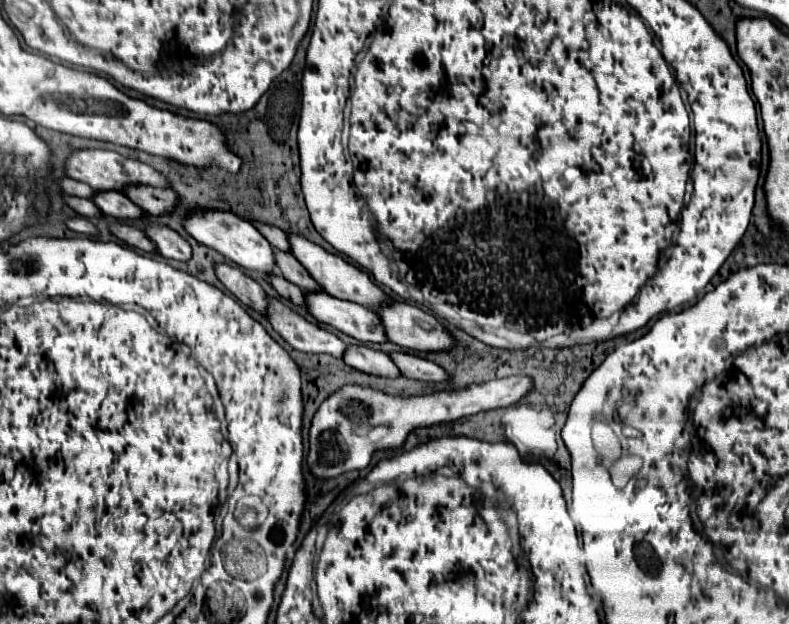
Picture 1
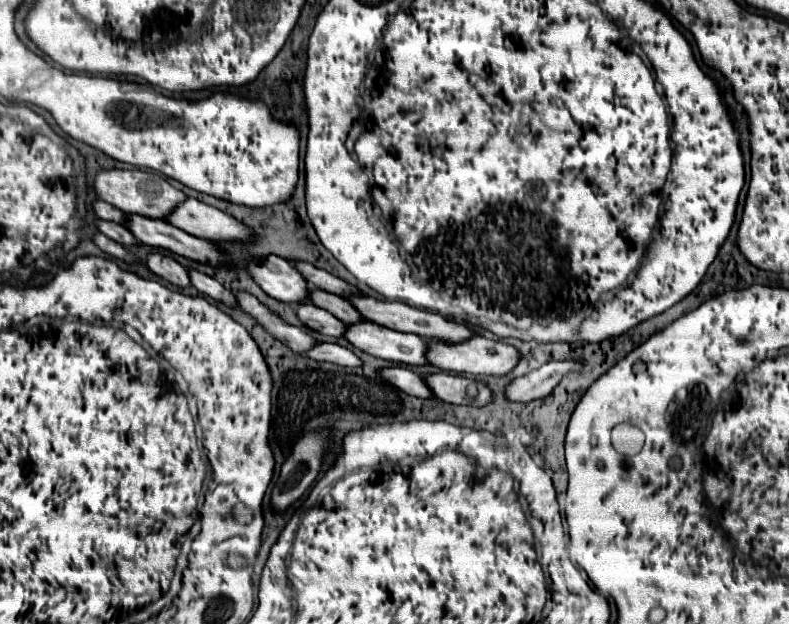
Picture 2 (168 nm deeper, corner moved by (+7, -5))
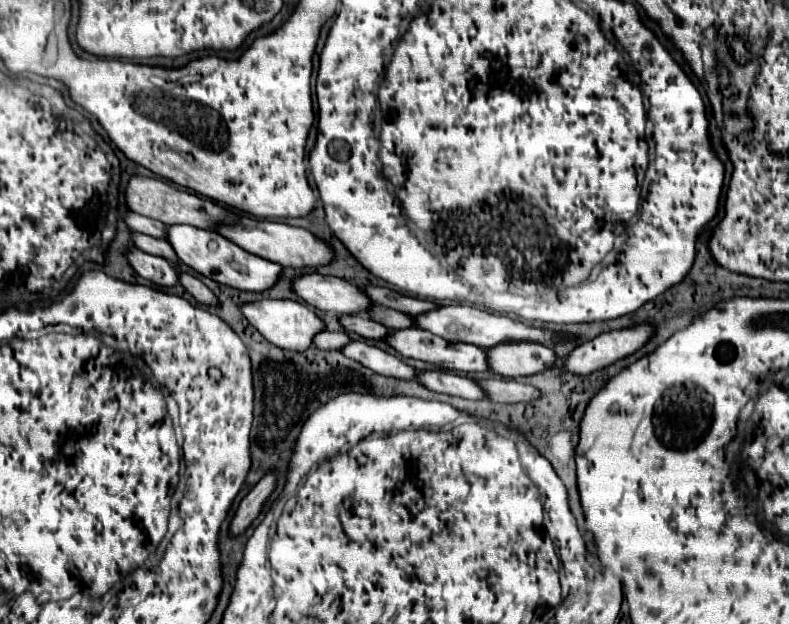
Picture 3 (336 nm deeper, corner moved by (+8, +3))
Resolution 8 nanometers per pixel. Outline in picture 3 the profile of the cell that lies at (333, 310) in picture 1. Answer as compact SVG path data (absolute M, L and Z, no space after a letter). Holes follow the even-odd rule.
M410 329L410 331L394 331L390 339L386 339L388 345L392 345L400 355L410 357L410 359L420 359L424 363L430 363L434 367L446 369L446 371L466 371L466 373L482 373L488 371L488 357L486 349L470 343L450 343L430 331L424 329Z

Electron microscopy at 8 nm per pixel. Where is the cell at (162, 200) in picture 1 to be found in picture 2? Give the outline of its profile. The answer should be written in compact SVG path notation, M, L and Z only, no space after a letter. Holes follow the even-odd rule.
M187 197L183 203L179 203L165 217L165 221L209 241L245 241L251 235L251 231L237 219L193 197Z

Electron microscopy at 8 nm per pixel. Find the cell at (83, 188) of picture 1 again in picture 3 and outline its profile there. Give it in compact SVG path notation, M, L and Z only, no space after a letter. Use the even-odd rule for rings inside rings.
M134 211L126 213L126 223L136 233L144 233L144 235L150 235L150 237L156 237L156 239L166 239L168 237L168 225L158 223L154 219L148 219L148 217L142 217Z

